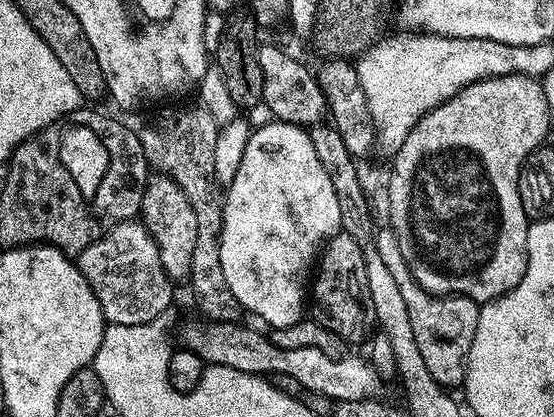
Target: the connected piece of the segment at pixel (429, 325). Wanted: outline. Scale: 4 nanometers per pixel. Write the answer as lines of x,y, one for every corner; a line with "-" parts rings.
382,227
376,233
376,257
388,267
396,287
400,287
400,296
408,306
408,319
412,319
412,335
420,347
420,356
428,367
428,375
436,379
443,387
461,386
466,380
472,339
476,339
479,302
467,297
436,297
419,287
414,276
408,271
400,255
400,243
396,243
393,229

